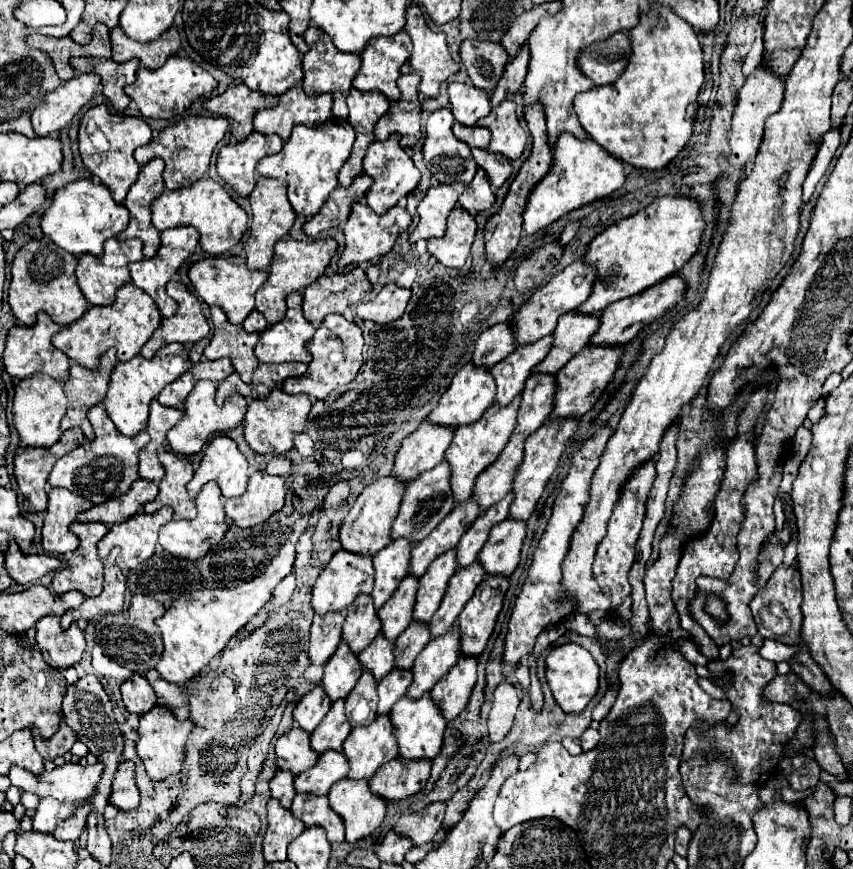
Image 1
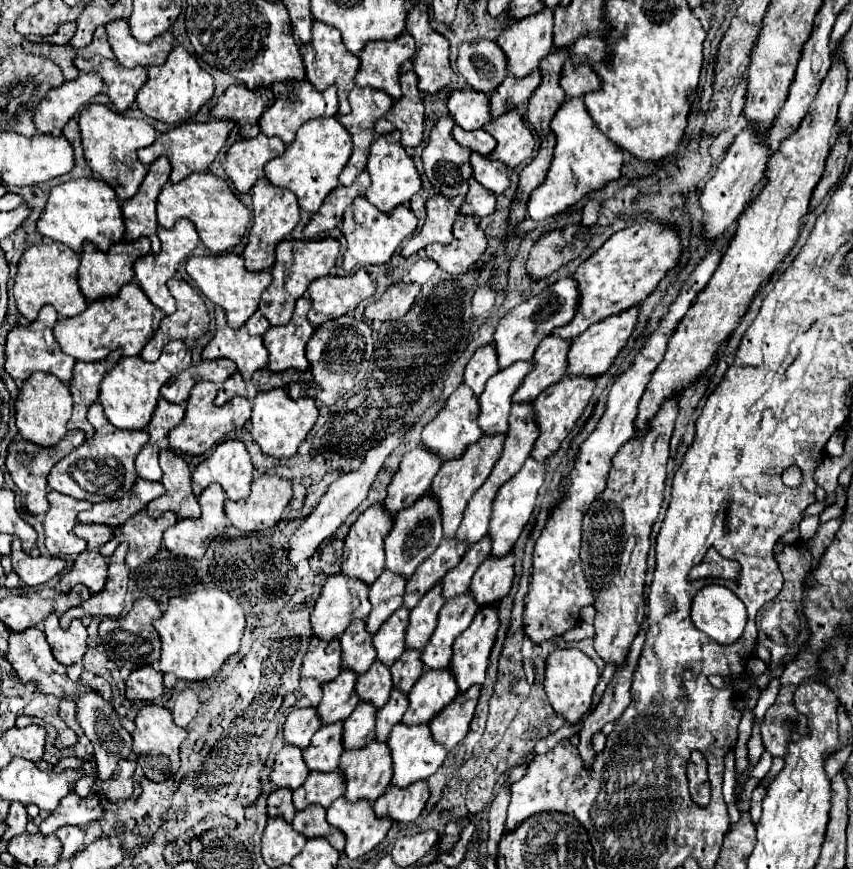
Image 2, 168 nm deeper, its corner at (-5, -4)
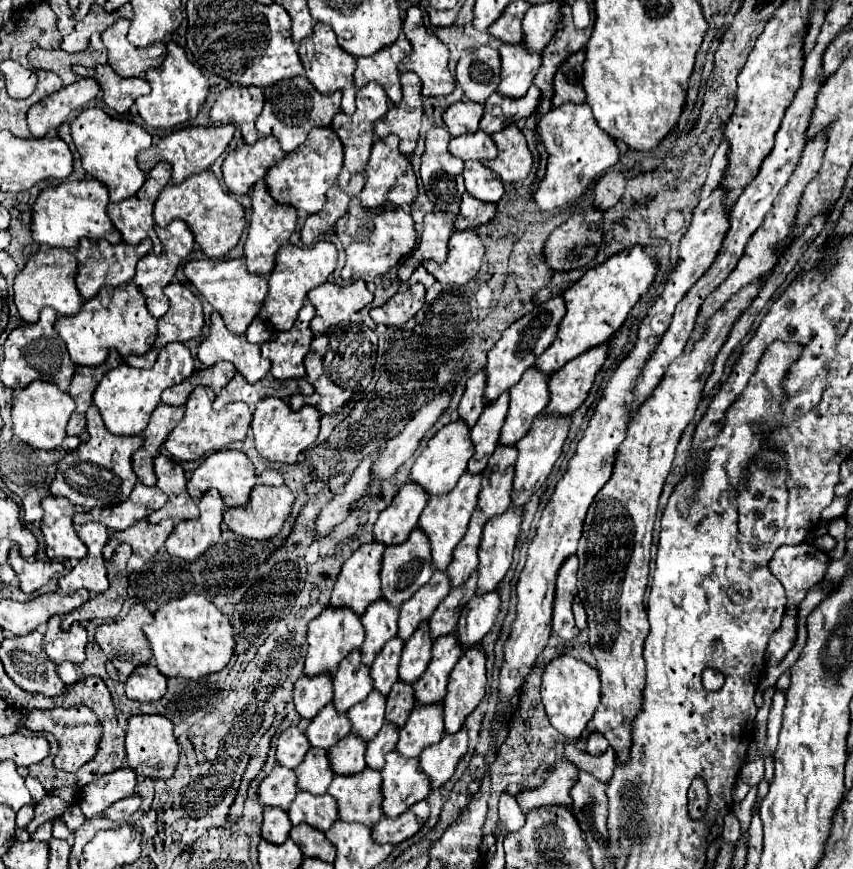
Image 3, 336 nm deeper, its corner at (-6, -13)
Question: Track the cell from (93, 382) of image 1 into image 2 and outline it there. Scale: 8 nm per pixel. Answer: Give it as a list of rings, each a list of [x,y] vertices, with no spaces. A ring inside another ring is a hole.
[[[115,350],[105,360],[99,362],[77,362],[73,368],[73,380],[71,380],[71,394],[73,394],[73,416],[67,424],[69,430],[83,430],[87,438],[93,436],[93,426],[87,422],[85,414],[89,406],[99,398],[99,384],[105,376],[105,372],[121,358],[121,352]]]

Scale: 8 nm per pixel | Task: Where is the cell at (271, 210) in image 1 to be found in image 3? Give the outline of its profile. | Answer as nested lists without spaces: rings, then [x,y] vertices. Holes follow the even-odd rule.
[[[260,179],[252,191],[252,219],[250,219],[250,229],[248,229],[248,239],[244,245],[244,261],[250,273],[256,275],[270,275],[274,269],[274,255],[276,251],[288,243],[290,235],[296,229],[296,209],[290,207],[288,203],[278,203],[270,197],[266,183]]]

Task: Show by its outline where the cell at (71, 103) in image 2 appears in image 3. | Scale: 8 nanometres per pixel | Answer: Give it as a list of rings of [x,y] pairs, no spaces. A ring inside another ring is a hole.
[[[78,79],[76,83],[62,87],[58,93],[48,95],[40,103],[28,109],[28,127],[32,137],[46,137],[58,129],[74,109],[80,109],[100,93],[100,85],[94,79]]]

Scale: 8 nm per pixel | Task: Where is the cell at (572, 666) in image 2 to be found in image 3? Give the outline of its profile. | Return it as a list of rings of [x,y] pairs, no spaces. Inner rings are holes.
[[[560,655],[556,659],[552,659],[546,665],[546,671],[542,675],[542,705],[546,707],[546,715],[550,719],[550,723],[566,737],[570,739],[578,739],[596,707],[600,705],[600,677],[598,671],[594,667],[590,667],[588,663],[574,659],[570,655]]]

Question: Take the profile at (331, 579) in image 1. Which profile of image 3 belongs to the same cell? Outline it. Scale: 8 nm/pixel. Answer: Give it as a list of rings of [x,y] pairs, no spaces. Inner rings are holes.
[[[326,607],[308,625],[308,655],[306,655],[304,673],[306,675],[318,675],[318,673],[324,673],[324,671],[334,673],[338,669],[338,663],[350,651],[362,647],[364,633],[366,631],[364,631],[364,625],[362,625],[362,617],[358,617],[358,613],[354,615],[354,611],[350,611],[350,607]]]

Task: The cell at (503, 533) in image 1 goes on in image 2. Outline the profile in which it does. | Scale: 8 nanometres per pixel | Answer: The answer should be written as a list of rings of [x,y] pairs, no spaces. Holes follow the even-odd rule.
[[[507,554],[505,558],[489,556],[475,572],[469,594],[477,602],[479,608],[495,606],[513,584],[513,554]]]

